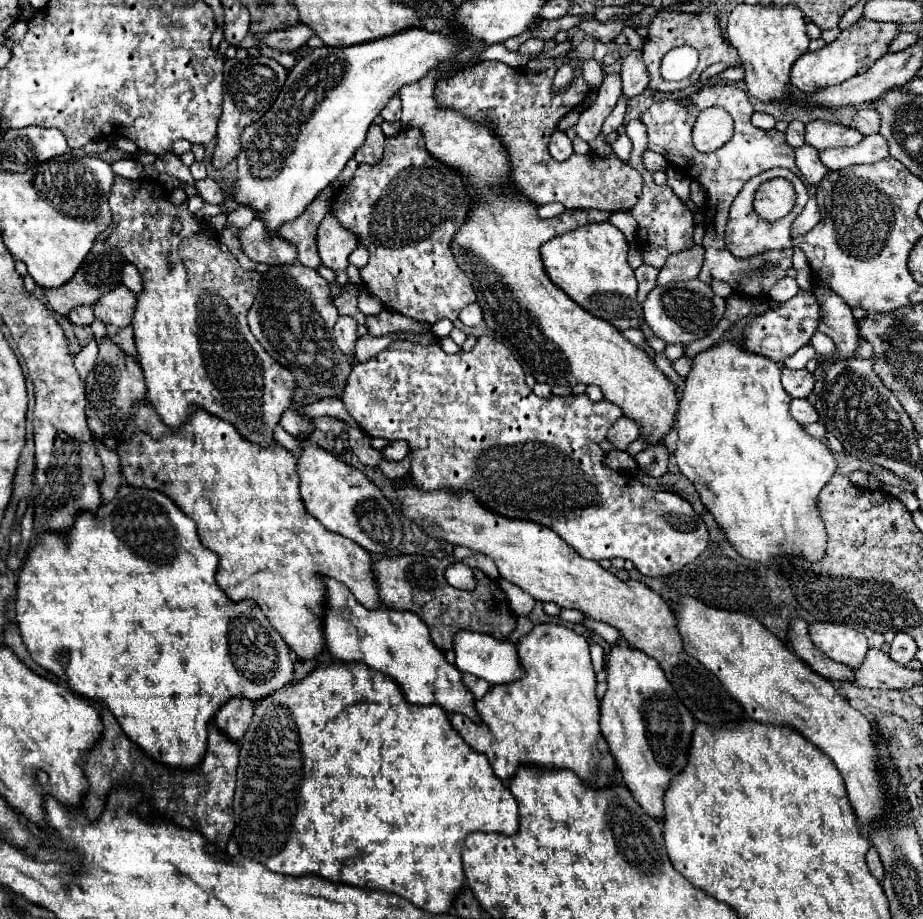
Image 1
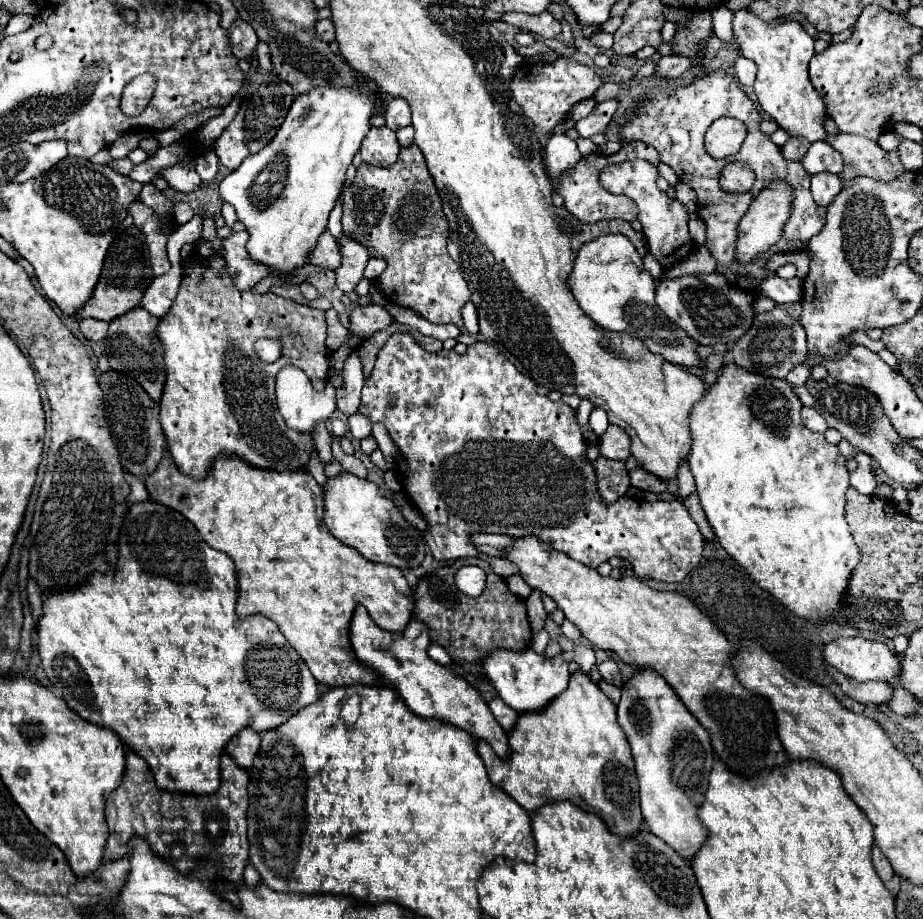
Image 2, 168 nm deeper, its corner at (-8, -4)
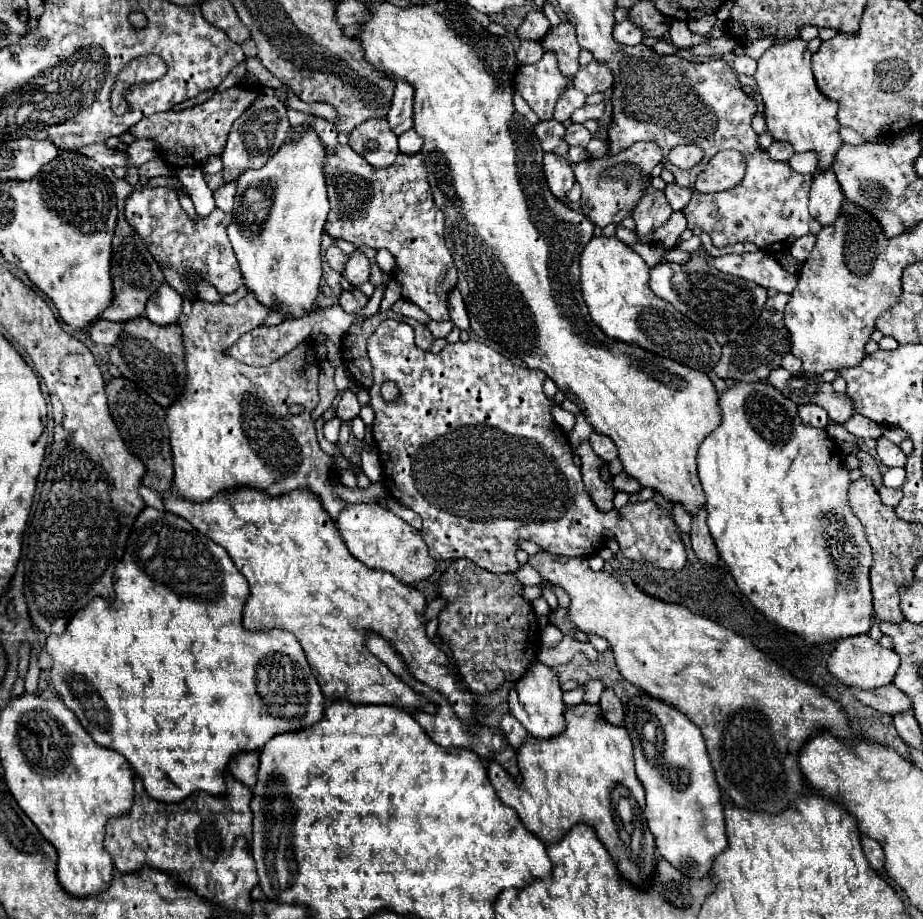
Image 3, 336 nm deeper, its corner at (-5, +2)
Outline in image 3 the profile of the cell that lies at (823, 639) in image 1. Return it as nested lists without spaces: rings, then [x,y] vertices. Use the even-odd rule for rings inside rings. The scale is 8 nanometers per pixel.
[[[863,634],[863,636],[853,636],[853,638],[839,640],[835,650],[831,652],[831,656],[827,660],[827,668],[845,686],[857,686],[861,690],[875,690],[879,686],[885,686],[885,684],[893,682],[895,672],[899,668],[899,656],[893,650],[883,648],[879,642],[875,642],[867,634]]]

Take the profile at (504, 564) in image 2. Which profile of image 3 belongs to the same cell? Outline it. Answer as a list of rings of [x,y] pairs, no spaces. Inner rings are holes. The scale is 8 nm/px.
[[[385,320],[381,322],[381,326],[377,326],[377,330],[369,336],[367,340],[367,352],[369,352],[369,360],[373,364],[373,386],[369,388],[369,396],[371,396],[371,408],[375,412],[375,420],[373,420],[373,438],[377,444],[377,452],[383,464],[383,482],[385,488],[389,490],[389,494],[401,502],[405,508],[417,512],[423,518],[423,528],[421,528],[421,536],[425,540],[425,544],[429,546],[429,554],[435,560],[457,560],[457,558],[467,558],[473,560],[479,568],[485,568],[489,572],[495,574],[505,574],[505,572],[515,572],[520,564],[516,561],[517,544],[521,540],[531,540],[535,544],[539,544],[543,550],[551,552],[551,554],[559,554],[559,556],[591,556],[595,554],[599,548],[605,546],[607,538],[605,538],[605,530],[611,530],[617,536],[617,542],[621,546],[621,552],[631,558],[631,560],[639,560],[639,562],[649,562],[655,564],[663,570],[681,570],[685,566],[687,554],[685,554],[685,546],[681,536],[677,534],[677,526],[675,522],[667,516],[667,512],[657,506],[653,500],[647,502],[637,502],[637,504],[627,504],[621,512],[623,518],[617,516],[615,510],[611,512],[601,512],[593,500],[589,498],[589,494],[585,492],[583,480],[581,480],[581,470],[573,464],[573,450],[569,444],[567,434],[555,424],[553,416],[551,416],[551,406],[553,400],[545,396],[543,392],[543,380],[545,380],[545,372],[541,370],[533,370],[533,368],[521,368],[517,364],[513,364],[511,360],[507,360],[505,356],[501,356],[499,352],[491,350],[489,346],[477,342],[477,340],[467,340],[467,342],[455,342],[455,344],[447,344],[443,348],[441,354],[431,354],[431,352],[423,352],[421,348],[415,346],[415,338],[413,338],[413,328],[405,322],[399,320]],[[383,382],[393,382],[399,388],[399,396],[393,402],[385,402],[381,398],[381,386]]]

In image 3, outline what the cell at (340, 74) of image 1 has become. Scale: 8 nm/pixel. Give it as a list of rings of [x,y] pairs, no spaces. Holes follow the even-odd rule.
[[[305,126],[305,130],[305,136],[297,142],[287,140],[263,168],[247,170],[237,178],[235,206],[231,212],[233,220],[227,226],[227,236],[243,274],[243,286],[253,292],[265,308],[279,310],[285,318],[303,318],[315,306],[321,280],[321,236],[329,214],[327,184],[323,174],[325,148],[311,126]]]

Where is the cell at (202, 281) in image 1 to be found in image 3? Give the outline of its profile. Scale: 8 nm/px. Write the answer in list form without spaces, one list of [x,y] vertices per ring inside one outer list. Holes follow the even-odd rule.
[[[247,294],[245,300],[239,300],[237,304],[209,304],[195,300],[191,316],[181,316],[179,326],[183,328],[183,344],[185,344],[185,362],[187,362],[187,386],[181,398],[173,404],[173,408],[167,408],[167,426],[171,432],[171,448],[173,448],[173,466],[175,466],[175,480],[173,486],[177,488],[179,496],[189,502],[205,502],[213,496],[219,496],[223,492],[231,492],[237,488],[255,488],[259,492],[265,492],[269,496],[281,496],[295,490],[309,490],[313,492],[329,518],[333,522],[341,514],[341,508],[347,506],[345,500],[341,500],[333,490],[333,458],[327,456],[317,442],[315,436],[315,420],[313,420],[313,408],[319,402],[317,396],[317,376],[319,376],[319,358],[313,350],[311,342],[305,342],[285,354],[281,360],[277,360],[271,366],[255,368],[241,364],[225,354],[229,346],[241,338],[241,334],[257,328],[265,318],[269,316],[269,310],[263,308],[263,304],[257,302],[255,296]],[[291,404],[301,404],[303,412],[299,416],[289,414]]]

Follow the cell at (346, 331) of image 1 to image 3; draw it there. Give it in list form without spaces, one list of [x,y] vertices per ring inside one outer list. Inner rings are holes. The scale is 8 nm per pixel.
[[[345,390],[339,404],[337,404],[337,410],[335,410],[337,418],[343,420],[343,422],[349,422],[349,420],[359,416],[359,410],[361,410],[361,406],[359,406],[355,394],[351,390]]]

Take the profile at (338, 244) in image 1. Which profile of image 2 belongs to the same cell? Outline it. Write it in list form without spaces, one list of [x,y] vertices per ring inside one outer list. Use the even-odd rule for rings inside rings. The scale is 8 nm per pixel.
[[[342,234],[340,238],[340,254],[342,254],[342,264],[336,270],[336,286],[342,292],[350,294],[360,282],[366,262],[370,260],[370,254],[368,250],[364,250],[364,246],[360,246],[358,242],[352,242],[348,234]]]

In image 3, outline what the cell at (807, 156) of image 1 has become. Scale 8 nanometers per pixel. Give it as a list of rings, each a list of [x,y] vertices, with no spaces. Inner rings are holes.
[[[825,170],[815,174],[809,198],[811,216],[819,220],[821,226],[829,226],[841,216],[841,208],[843,208],[843,194],[837,184],[835,172]]]

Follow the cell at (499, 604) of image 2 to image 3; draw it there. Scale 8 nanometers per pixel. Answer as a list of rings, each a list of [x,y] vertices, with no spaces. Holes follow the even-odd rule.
[[[455,560],[451,568],[441,576],[439,582],[439,596],[447,600],[445,610],[439,614],[439,630],[437,636],[445,646],[449,646],[453,660],[457,664],[459,674],[463,676],[463,682],[469,686],[475,694],[489,694],[501,688],[503,682],[515,682],[519,680],[531,666],[537,662],[537,654],[541,650],[539,640],[539,622],[531,608],[531,604],[521,598],[523,584],[513,574],[493,574],[471,560]]]

